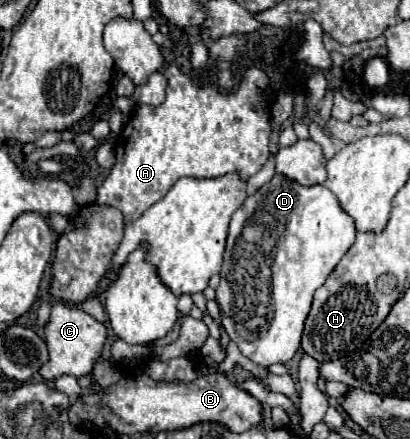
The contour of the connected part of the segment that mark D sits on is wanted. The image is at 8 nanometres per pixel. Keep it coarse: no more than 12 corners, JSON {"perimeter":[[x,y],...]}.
{"perimeter":[[276,173],[232,215],[216,303],[286,363],[352,247],[324,185]]}

